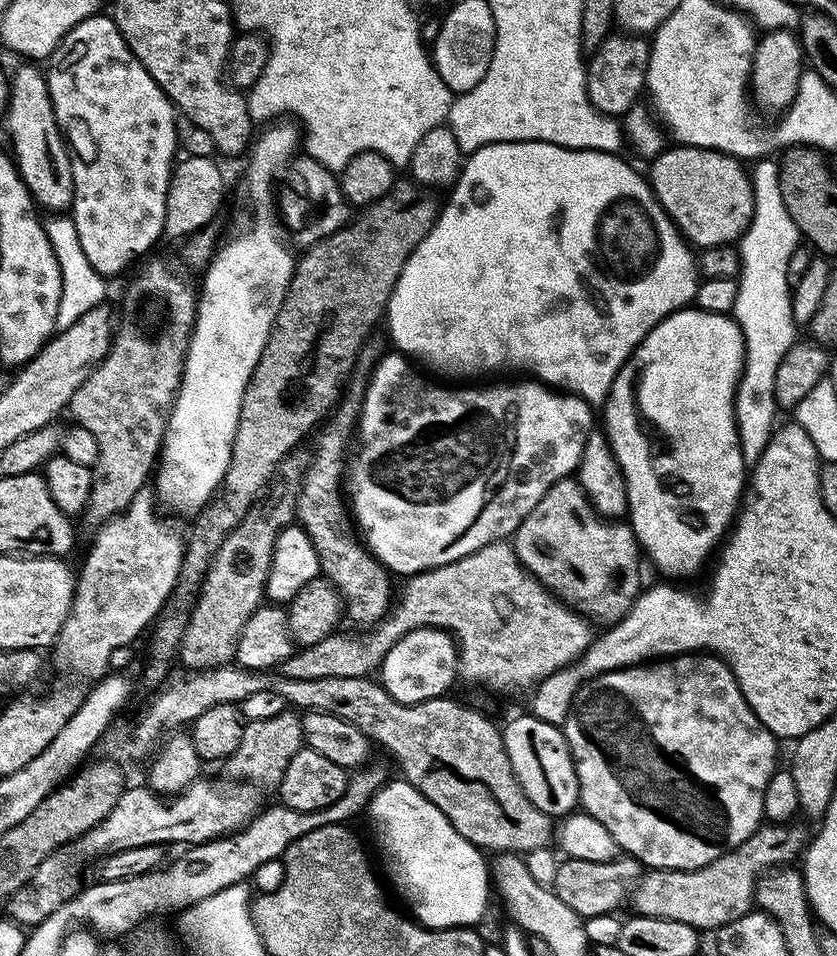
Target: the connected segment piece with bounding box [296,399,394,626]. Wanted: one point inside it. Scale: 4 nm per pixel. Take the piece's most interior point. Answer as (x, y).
(366, 585)

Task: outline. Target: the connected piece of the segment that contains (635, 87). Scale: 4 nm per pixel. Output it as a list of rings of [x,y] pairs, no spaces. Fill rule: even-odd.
[[[623,30],[613,31],[602,42],[602,46],[598,46],[587,57],[584,77],[588,101],[602,114],[624,118],[638,104],[639,96],[645,95],[649,58],[650,44],[643,35],[629,34]]]

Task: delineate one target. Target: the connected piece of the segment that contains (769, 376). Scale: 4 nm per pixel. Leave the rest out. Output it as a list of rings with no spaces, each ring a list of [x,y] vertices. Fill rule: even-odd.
[[[758,161],[756,165],[751,165],[750,175],[754,190],[754,214],[750,226],[738,241],[738,302],[734,302],[731,315],[744,335],[744,373],[740,376],[734,401],[736,429],[740,435],[745,465],[755,466],[778,427],[778,405],[774,398],[774,377],[778,374],[778,365],[782,363],[782,358],[786,358],[786,350],[790,350],[790,346],[798,340],[798,325],[792,313],[792,288],[786,266],[802,237],[794,226],[794,218],[786,214],[786,202],[782,202],[777,161]]]

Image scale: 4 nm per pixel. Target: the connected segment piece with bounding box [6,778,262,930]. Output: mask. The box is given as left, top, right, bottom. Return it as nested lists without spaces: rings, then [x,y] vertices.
[[[201,778],[167,798],[157,794],[151,787],[143,787],[125,787],[114,810],[110,810],[110,814],[106,814],[106,818],[102,818],[98,826],[86,830],[86,834],[82,834],[71,844],[48,855],[42,866],[34,870],[34,878],[26,882],[26,886],[14,890],[6,905],[7,919],[31,930],[46,918],[50,918],[50,914],[54,914],[58,906],[70,902],[79,894],[82,887],[79,872],[83,870],[83,864],[87,860],[92,862],[111,852],[151,844],[165,846],[205,844],[245,828],[262,808],[262,803],[260,804],[262,794],[257,785],[247,782],[233,783],[228,778],[224,778],[224,781]]]

